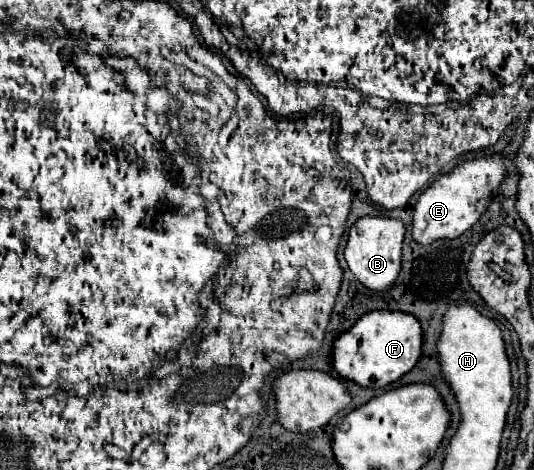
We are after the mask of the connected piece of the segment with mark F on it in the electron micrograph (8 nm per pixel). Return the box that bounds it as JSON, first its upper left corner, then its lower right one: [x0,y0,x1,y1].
[332,311,422,387]

